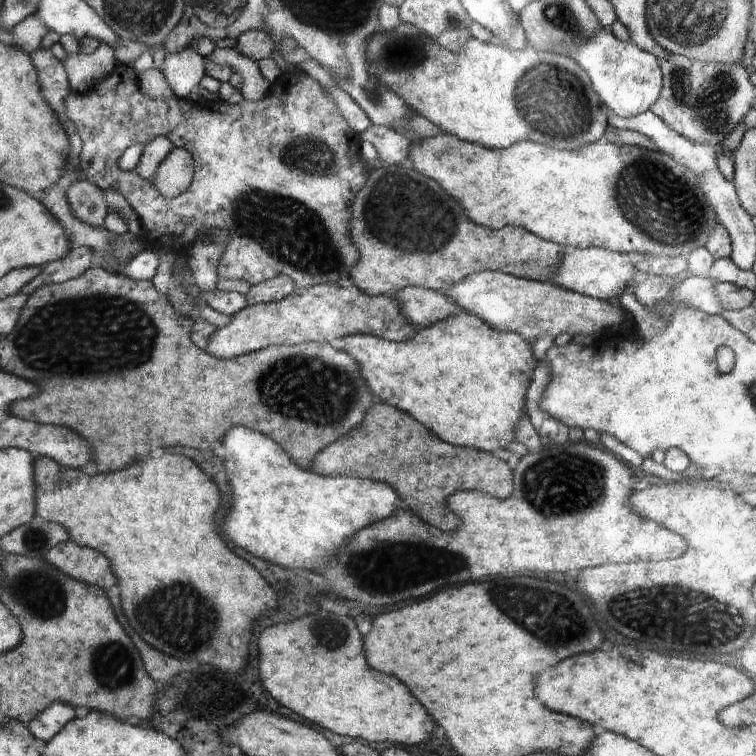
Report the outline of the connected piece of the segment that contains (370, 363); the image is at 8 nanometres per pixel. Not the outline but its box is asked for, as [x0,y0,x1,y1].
[340,312,535,453]

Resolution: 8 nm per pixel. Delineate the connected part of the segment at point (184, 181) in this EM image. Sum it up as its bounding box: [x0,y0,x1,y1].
[153,146,193,197]

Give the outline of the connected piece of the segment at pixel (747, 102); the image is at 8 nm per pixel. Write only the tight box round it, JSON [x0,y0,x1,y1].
[650,55,755,147]

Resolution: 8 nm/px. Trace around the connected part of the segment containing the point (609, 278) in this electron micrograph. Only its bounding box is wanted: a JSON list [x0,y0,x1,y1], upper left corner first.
[552,246,635,301]

